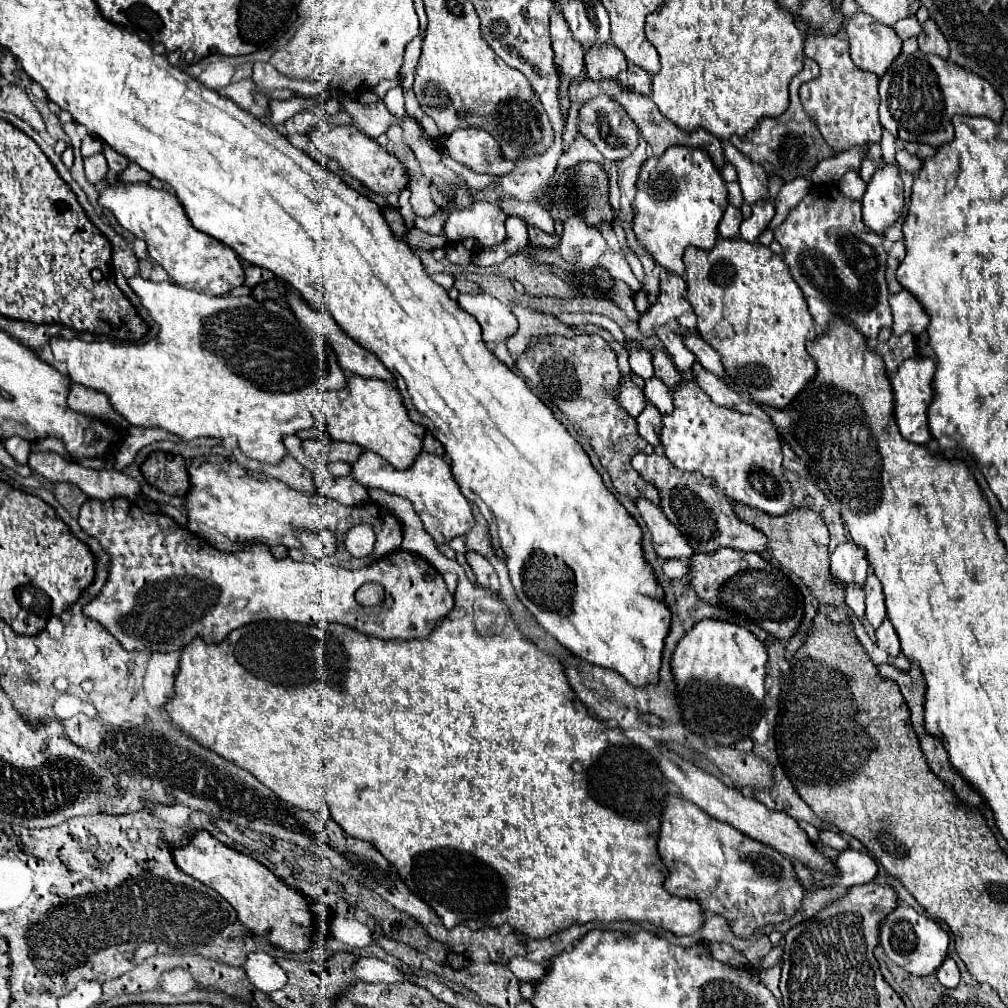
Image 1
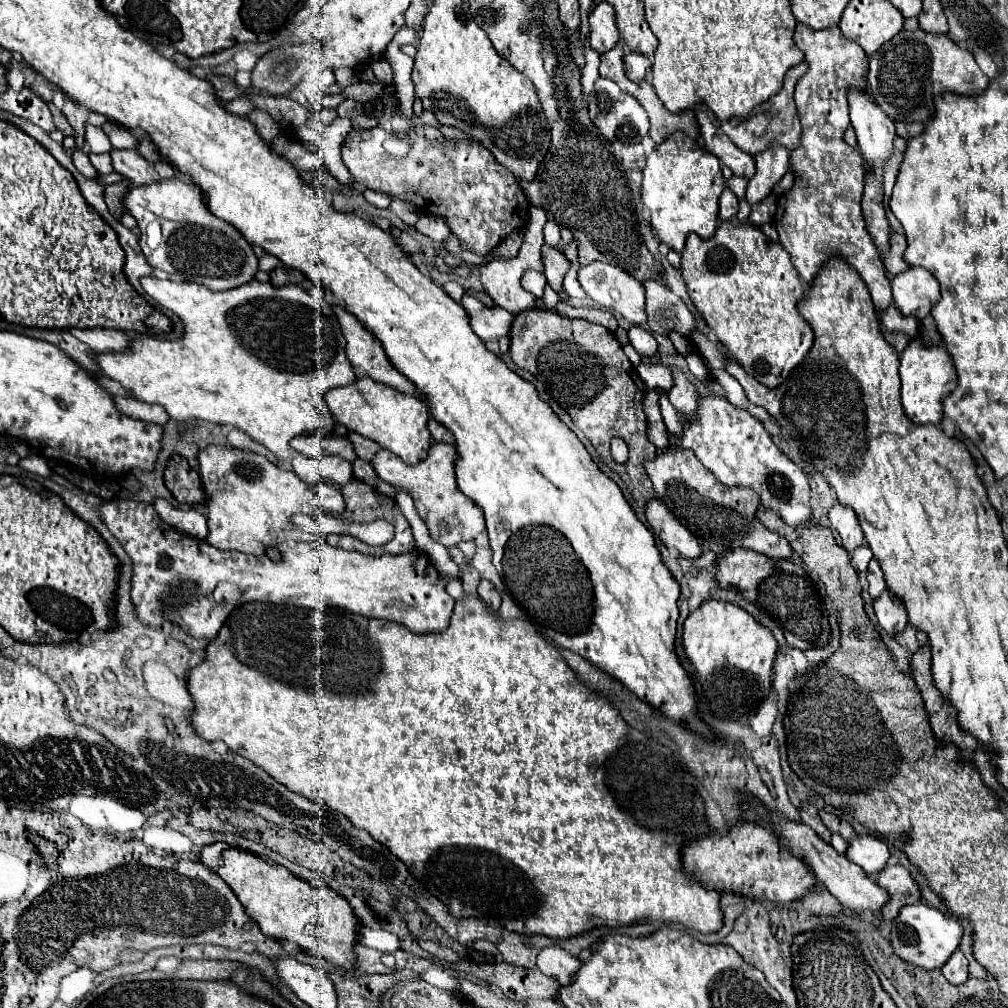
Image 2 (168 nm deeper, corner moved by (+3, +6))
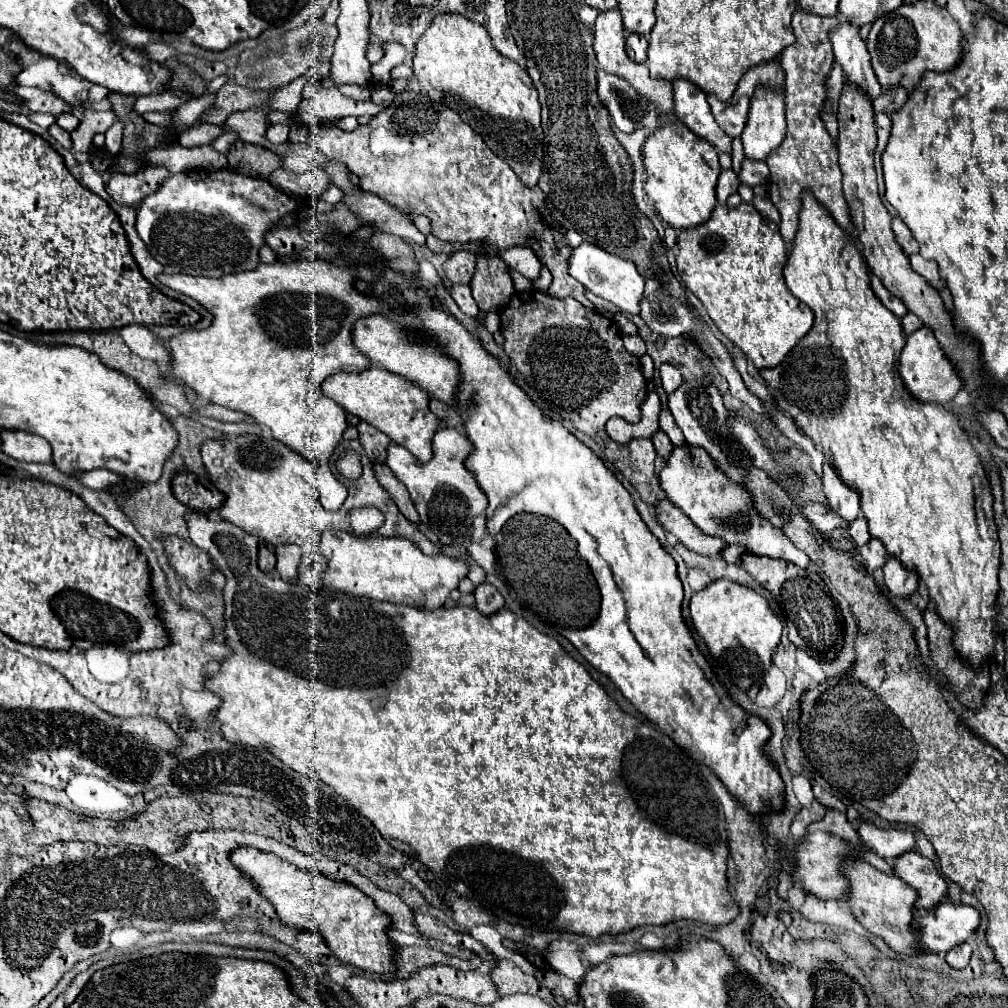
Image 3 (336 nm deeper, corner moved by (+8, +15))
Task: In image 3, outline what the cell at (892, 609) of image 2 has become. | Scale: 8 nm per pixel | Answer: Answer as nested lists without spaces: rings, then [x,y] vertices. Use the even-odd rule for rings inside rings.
[[[888,558],[884,564],[884,582],[892,596],[910,596],[918,588],[918,574],[900,564],[898,558]]]

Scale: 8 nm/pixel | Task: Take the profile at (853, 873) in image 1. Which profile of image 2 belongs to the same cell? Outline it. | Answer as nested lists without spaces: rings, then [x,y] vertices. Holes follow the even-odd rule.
[[[863,835],[863,837],[855,837],[853,841],[849,841],[845,857],[853,861],[855,865],[859,865],[865,873],[875,877],[885,867],[889,859],[889,849],[883,841]]]

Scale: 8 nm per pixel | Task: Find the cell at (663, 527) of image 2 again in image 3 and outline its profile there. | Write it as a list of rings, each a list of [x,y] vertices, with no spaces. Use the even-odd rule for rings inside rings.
[[[662,500],[656,506],[656,510],[658,510],[658,520],[664,526],[664,530],[672,532],[688,550],[692,550],[696,554],[706,554],[706,556],[718,556],[724,550],[726,544],[722,538],[714,538],[714,536],[704,534],[670,500]]]

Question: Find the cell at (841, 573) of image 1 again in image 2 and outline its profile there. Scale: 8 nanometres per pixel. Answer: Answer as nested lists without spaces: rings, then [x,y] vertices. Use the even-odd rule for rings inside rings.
[[[835,503],[833,509],[829,511],[829,521],[831,521],[831,527],[839,533],[841,547],[845,551],[853,553],[855,549],[859,549],[861,545],[867,543],[865,537],[863,537],[861,527],[859,527],[859,521],[857,521],[857,517],[853,513],[853,509]]]

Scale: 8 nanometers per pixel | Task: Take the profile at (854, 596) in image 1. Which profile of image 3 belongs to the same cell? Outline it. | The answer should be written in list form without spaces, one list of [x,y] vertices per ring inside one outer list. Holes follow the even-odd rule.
[[[858,516],[852,524],[850,524],[850,530],[848,530],[852,542],[860,548],[864,546],[868,540],[870,540],[870,534],[868,534],[868,520],[864,516]]]

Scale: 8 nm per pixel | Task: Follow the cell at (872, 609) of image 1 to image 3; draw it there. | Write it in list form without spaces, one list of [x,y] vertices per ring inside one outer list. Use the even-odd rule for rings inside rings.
[[[870,538],[870,540],[860,548],[860,556],[862,556],[862,562],[864,562],[864,566],[868,568],[868,572],[874,572],[876,568],[884,566],[884,562],[886,562],[886,558],[888,558],[888,552],[886,552],[886,546],[882,544],[882,540]]]

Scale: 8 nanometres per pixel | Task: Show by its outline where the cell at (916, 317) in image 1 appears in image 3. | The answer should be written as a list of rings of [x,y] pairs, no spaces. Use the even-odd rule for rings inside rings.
[[[912,254],[910,256],[910,264],[916,272],[924,274],[924,278],[936,288],[936,290],[942,290],[944,288],[944,280],[942,276],[938,274],[938,264],[932,262],[932,260],[924,260],[920,254]]]

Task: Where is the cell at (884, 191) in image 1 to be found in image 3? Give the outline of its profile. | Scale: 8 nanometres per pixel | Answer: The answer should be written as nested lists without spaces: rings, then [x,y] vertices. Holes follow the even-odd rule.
[[[842,20],[830,32],[830,42],[846,80],[860,86],[870,98],[876,98],[882,92],[882,86],[870,66],[870,54],[866,50],[866,40],[860,36],[860,28]]]

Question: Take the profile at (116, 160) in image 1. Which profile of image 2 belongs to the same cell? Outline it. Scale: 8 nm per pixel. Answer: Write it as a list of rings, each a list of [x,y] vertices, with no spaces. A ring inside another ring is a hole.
[[[111,149],[111,159],[113,159],[115,171],[129,177],[133,185],[153,183],[153,181],[161,181],[177,175],[177,171],[167,161],[159,161],[153,165],[153,163],[147,163],[139,153],[131,149]]]

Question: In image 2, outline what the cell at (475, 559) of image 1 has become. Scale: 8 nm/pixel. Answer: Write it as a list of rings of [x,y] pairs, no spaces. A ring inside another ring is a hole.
[[[481,579],[481,583],[479,583],[479,597],[493,609],[493,611],[497,611],[499,609],[499,605],[501,605],[501,595],[497,593],[497,589],[493,587],[493,583],[491,581],[487,581],[487,579]]]

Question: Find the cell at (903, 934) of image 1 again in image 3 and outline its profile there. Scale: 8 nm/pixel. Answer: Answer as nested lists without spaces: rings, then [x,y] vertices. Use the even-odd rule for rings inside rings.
[[[938,904],[926,916],[916,916],[920,926],[922,944],[932,952],[948,952],[950,948],[966,942],[980,926],[982,918],[974,906],[966,904]]]

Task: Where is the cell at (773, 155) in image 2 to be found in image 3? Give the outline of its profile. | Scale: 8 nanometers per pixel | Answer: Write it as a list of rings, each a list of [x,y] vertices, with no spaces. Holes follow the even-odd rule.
[[[758,86],[750,98],[748,122],[742,132],[744,154],[752,160],[764,160],[778,148],[786,136],[784,92]]]

